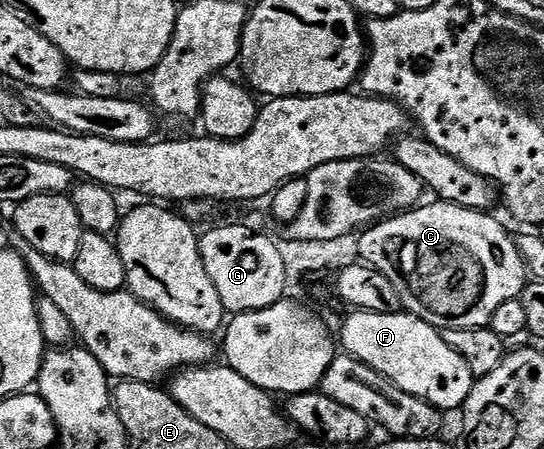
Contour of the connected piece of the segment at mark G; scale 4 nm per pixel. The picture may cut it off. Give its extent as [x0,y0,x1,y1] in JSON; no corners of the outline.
[199,225,287,315]

